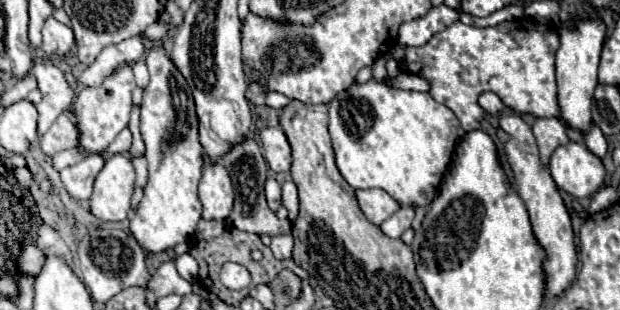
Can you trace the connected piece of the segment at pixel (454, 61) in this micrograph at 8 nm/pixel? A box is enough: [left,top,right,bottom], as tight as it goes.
[399,20,559,130]

